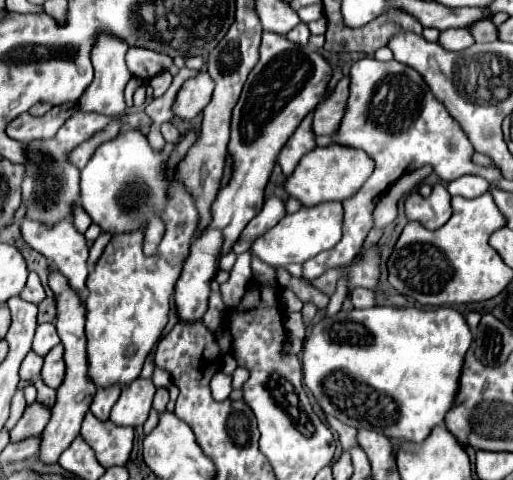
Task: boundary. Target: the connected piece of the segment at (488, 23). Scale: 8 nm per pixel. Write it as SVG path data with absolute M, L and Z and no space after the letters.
M481 19L477 23L473 23L471 27L467 27L469 33L473 35L475 41L479 43L487 43L487 41L495 41L495 25L491 19Z

